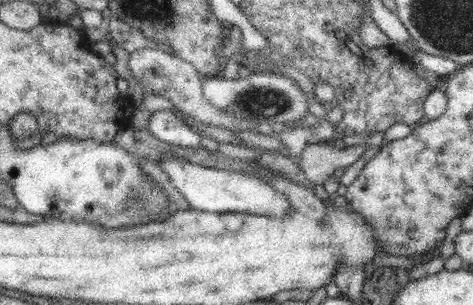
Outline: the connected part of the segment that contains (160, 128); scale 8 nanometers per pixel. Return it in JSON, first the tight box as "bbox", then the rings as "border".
{"bbox":[146,110,200,148],"border":[[[167,110],[152,112],[148,117],[146,130],[157,140],[167,144],[191,148],[200,146],[200,134],[193,132],[191,127]]]}

